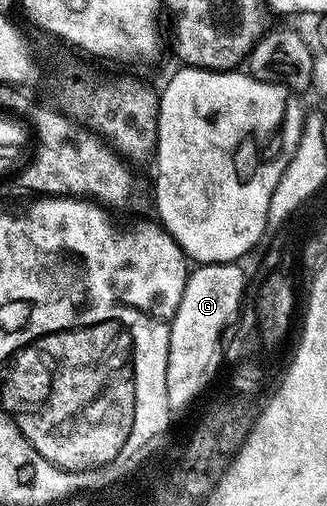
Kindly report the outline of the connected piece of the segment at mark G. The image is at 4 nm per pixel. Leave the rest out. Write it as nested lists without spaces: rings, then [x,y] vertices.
[[[214,262],[197,265],[189,273],[182,300],[172,312],[168,341],[168,394],[177,405],[188,401],[204,383],[212,386],[215,374],[220,368],[222,370],[224,347],[220,343],[229,329],[227,319],[234,312],[241,313],[236,306],[236,299],[240,300],[246,295],[242,267],[234,262]]]

